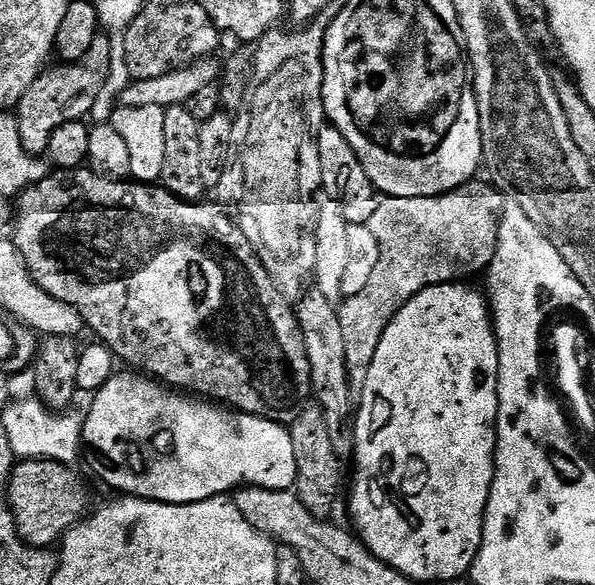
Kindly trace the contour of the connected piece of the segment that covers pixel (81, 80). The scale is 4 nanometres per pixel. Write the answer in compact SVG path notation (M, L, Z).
M106 34L96 35L93 45L73 63L60 62L59 67L48 66L39 72L38 77L25 89L19 98L17 118L21 145L30 155L42 156L49 145L49 137L62 123L80 121L95 107L107 78L111 75L111 43Z

